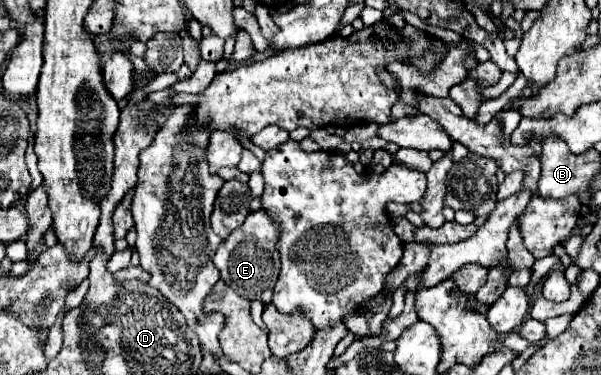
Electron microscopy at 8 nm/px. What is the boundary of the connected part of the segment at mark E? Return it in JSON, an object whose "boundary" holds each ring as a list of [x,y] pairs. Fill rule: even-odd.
{"boundary":[[[256,211],[246,217],[242,227],[234,229],[218,247],[214,255],[214,265],[220,271],[220,279],[230,285],[240,297],[244,299],[258,299],[262,303],[270,303],[274,283],[278,281],[280,271],[280,255],[276,251],[278,241],[278,227],[270,223],[266,211]]]}

